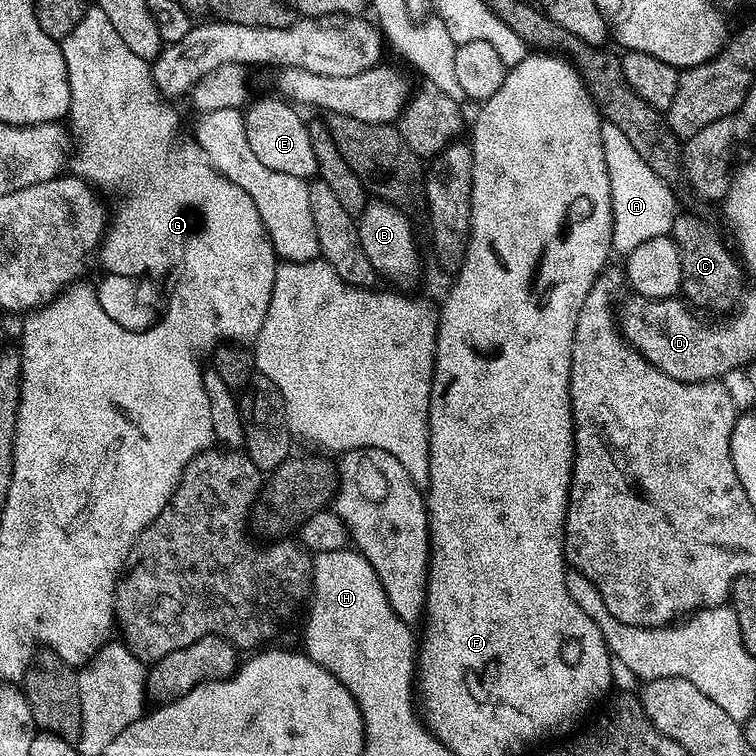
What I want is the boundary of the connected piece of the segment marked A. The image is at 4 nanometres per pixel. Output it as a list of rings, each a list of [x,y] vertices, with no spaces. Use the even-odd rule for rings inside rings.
[[[601,123],[602,154],[606,154],[606,174],[610,174],[610,202],[612,203],[612,251],[627,254],[650,238],[667,236],[678,214],[676,196],[671,192],[669,181],[663,180],[634,150],[633,144],[618,130],[618,126]]]

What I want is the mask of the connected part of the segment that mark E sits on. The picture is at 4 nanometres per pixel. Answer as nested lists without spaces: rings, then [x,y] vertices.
[[[278,96],[255,100],[245,109],[243,126],[246,127],[246,142],[262,166],[275,173],[293,175],[303,180],[317,173],[314,150],[310,143],[307,123],[289,101]]]

